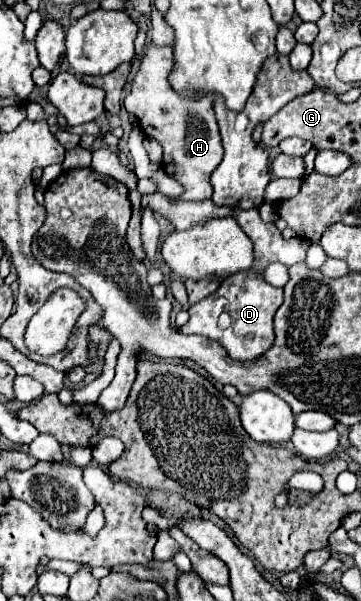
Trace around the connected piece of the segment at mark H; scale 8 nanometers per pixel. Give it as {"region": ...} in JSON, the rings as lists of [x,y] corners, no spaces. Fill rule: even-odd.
{"region":[[[149,42],[145,54],[141,56],[141,66],[131,82],[131,92],[125,96],[123,104],[129,114],[137,116],[143,134],[155,138],[163,146],[163,170],[185,186],[181,198],[209,200],[213,194],[209,178],[223,156],[213,104],[207,96],[197,96],[189,100],[173,90],[173,86],[169,84],[169,74],[173,66],[173,48]]]}

